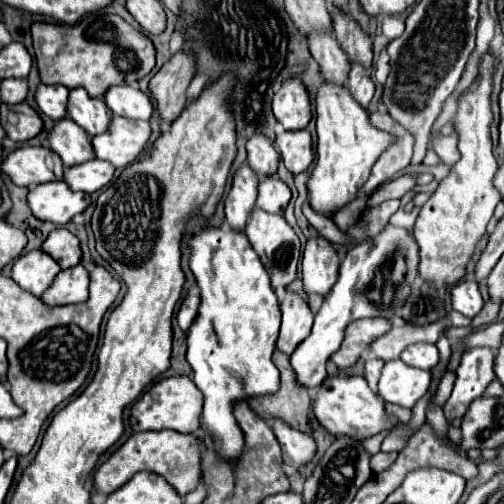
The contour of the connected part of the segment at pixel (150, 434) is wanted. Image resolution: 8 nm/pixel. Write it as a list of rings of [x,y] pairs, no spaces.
[[[143,431],[133,433],[95,473],[95,489],[99,493],[113,493],[123,487],[135,473],[153,471],[163,475],[181,495],[191,493],[201,483],[201,449],[197,435],[183,435],[175,431]]]

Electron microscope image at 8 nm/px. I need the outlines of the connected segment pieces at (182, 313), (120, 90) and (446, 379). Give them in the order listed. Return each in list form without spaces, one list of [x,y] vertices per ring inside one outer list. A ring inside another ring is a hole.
[[[187,295],[181,303],[181,309],[177,313],[177,323],[183,331],[187,331],[191,327],[191,323],[195,321],[197,317],[197,309],[199,309],[199,297],[195,295]]]
[[[131,85],[111,87],[105,93],[105,103],[115,115],[121,115],[127,119],[149,121],[149,117],[153,115],[151,99],[141,89],[135,89]]]
[[[447,369],[447,373],[443,375],[443,379],[441,379],[439,383],[439,389],[437,389],[437,395],[435,395],[435,403],[439,405],[439,407],[443,407],[445,402],[447,401],[447,397],[451,394],[453,389],[453,381],[455,381],[456,375],[453,371],[449,371]]]

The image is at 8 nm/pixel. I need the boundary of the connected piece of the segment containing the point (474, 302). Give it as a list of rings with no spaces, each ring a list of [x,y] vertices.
[[[459,281],[451,289],[451,305],[465,317],[475,317],[483,309],[483,297],[477,281]]]

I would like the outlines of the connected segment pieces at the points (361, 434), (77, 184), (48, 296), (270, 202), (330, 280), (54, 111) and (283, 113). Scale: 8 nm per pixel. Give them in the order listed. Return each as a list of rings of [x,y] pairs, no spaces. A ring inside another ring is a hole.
[[[327,377],[313,401],[313,413],[331,435],[347,435],[355,441],[365,441],[399,423],[397,417],[391,417],[385,411],[385,401],[369,389],[365,377]]]
[[[91,159],[83,165],[69,167],[65,173],[65,183],[75,191],[95,193],[113,179],[113,173],[115,173],[115,167],[111,163]]]
[[[79,263],[73,269],[63,269],[51,289],[41,295],[45,305],[71,305],[71,303],[85,303],[89,299],[89,273]]]
[[[259,177],[259,197],[257,197],[259,209],[283,215],[289,199],[291,191],[279,177]]]
[[[323,237],[307,239],[301,259],[305,291],[325,295],[335,283],[337,271],[339,271],[339,257],[333,243],[329,243]]]
[[[39,85],[35,95],[39,109],[53,121],[59,121],[67,115],[67,97],[69,89],[63,85]]]
[[[299,79],[283,81],[281,89],[273,97],[273,113],[285,129],[305,129],[311,121],[311,101],[307,87]]]

